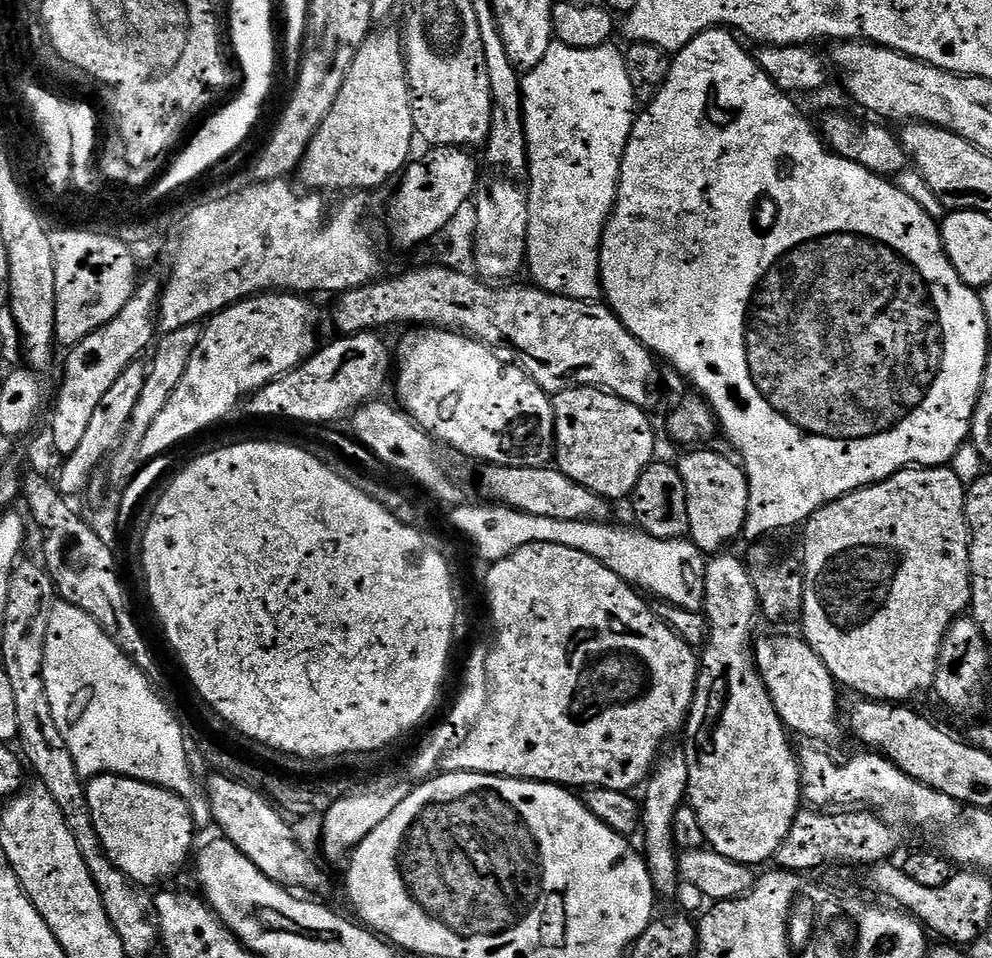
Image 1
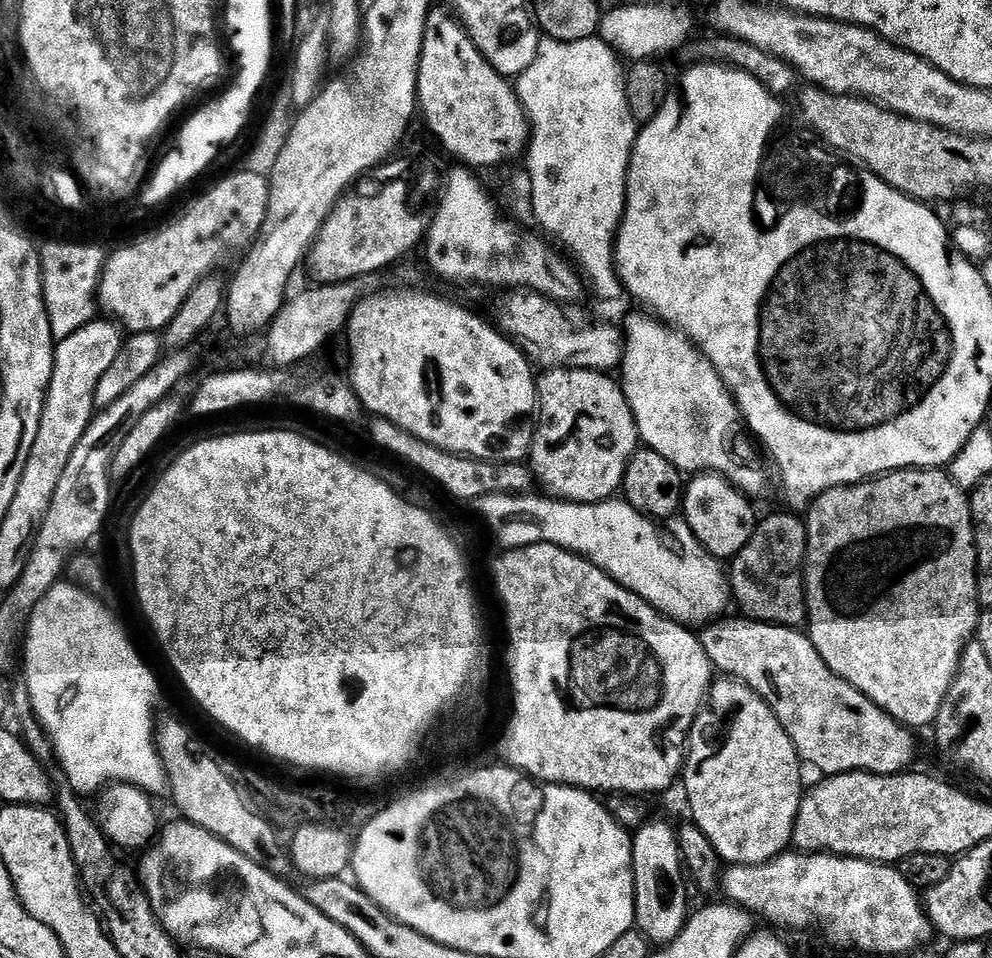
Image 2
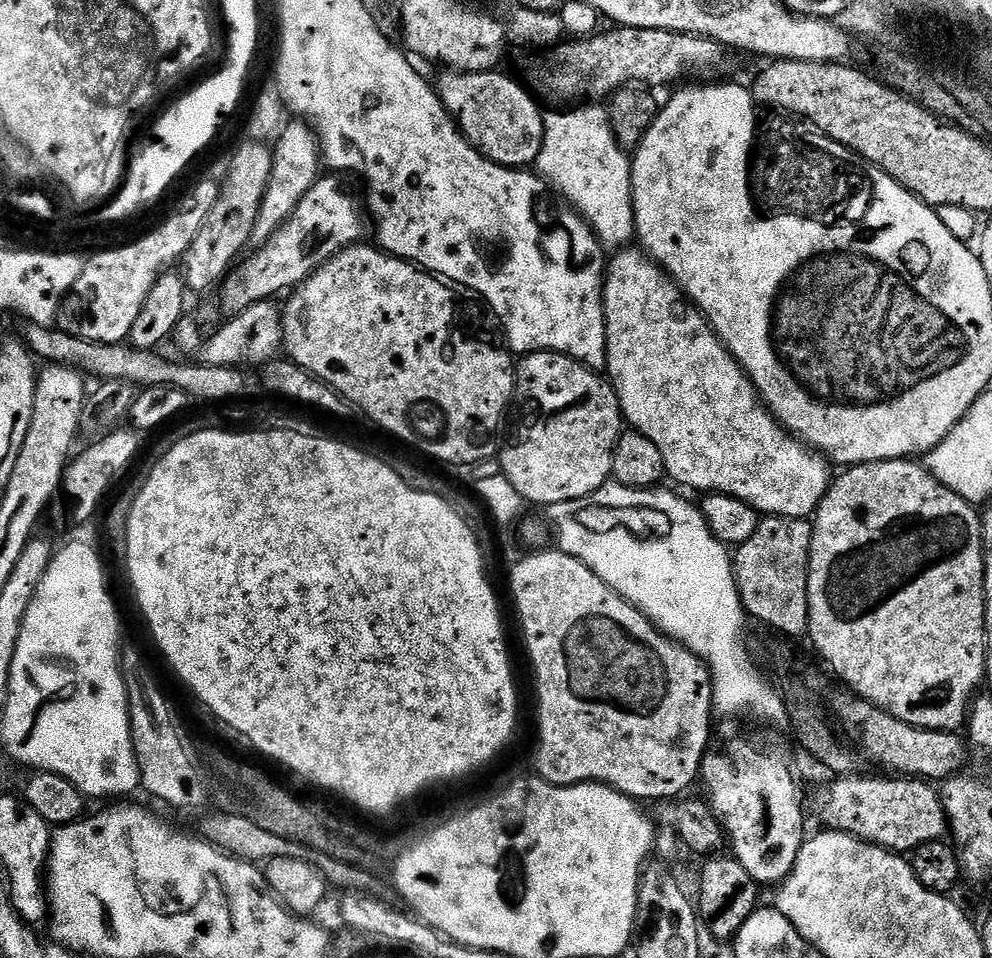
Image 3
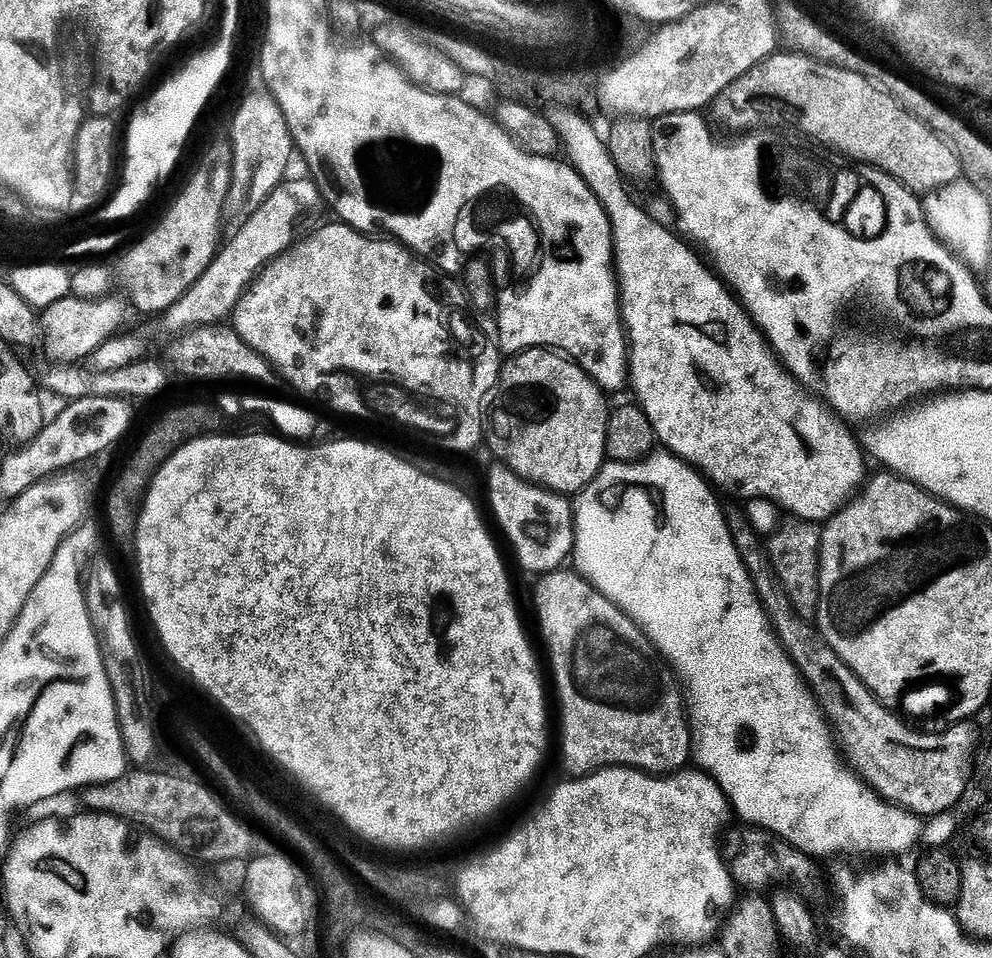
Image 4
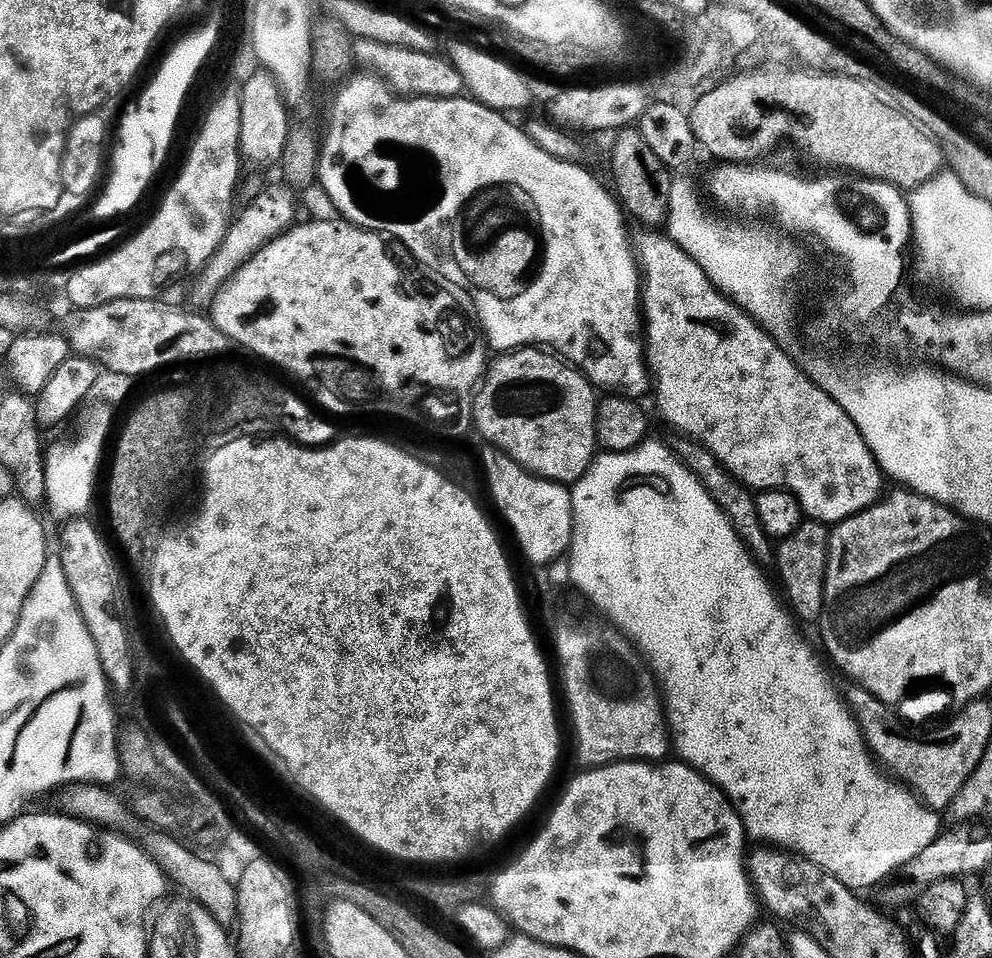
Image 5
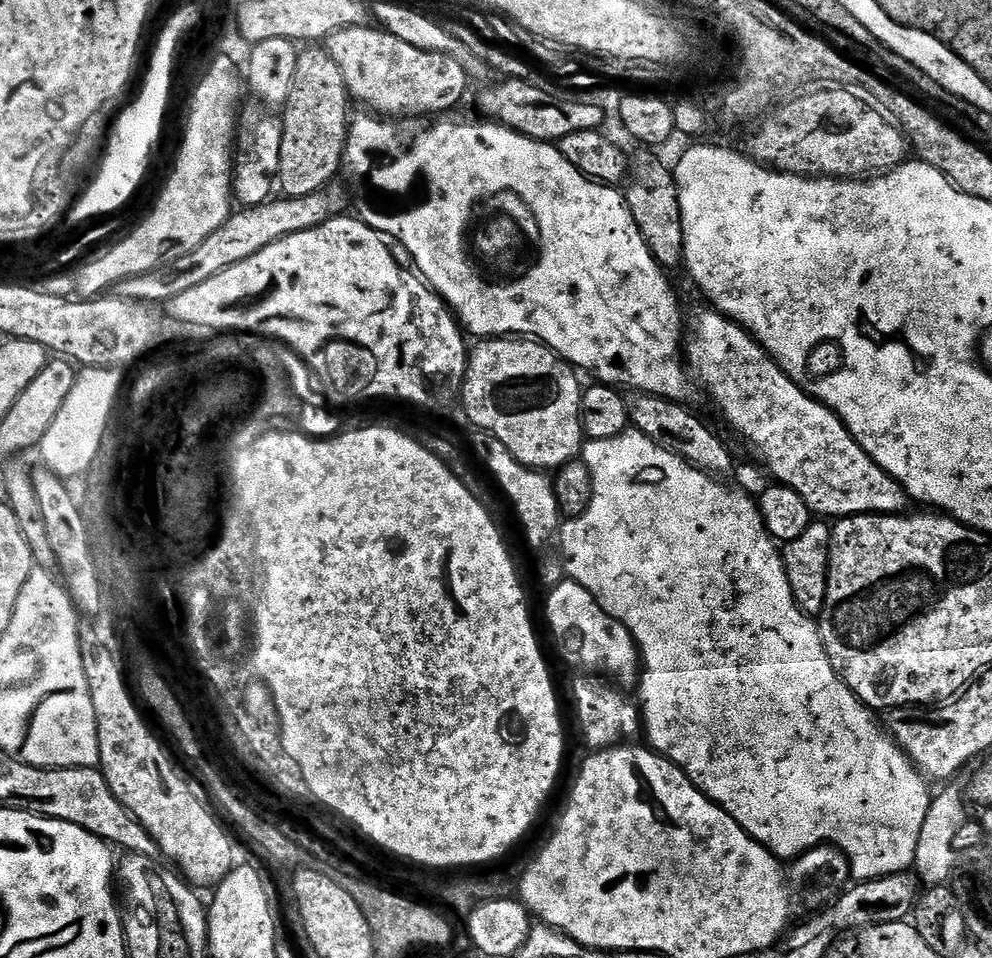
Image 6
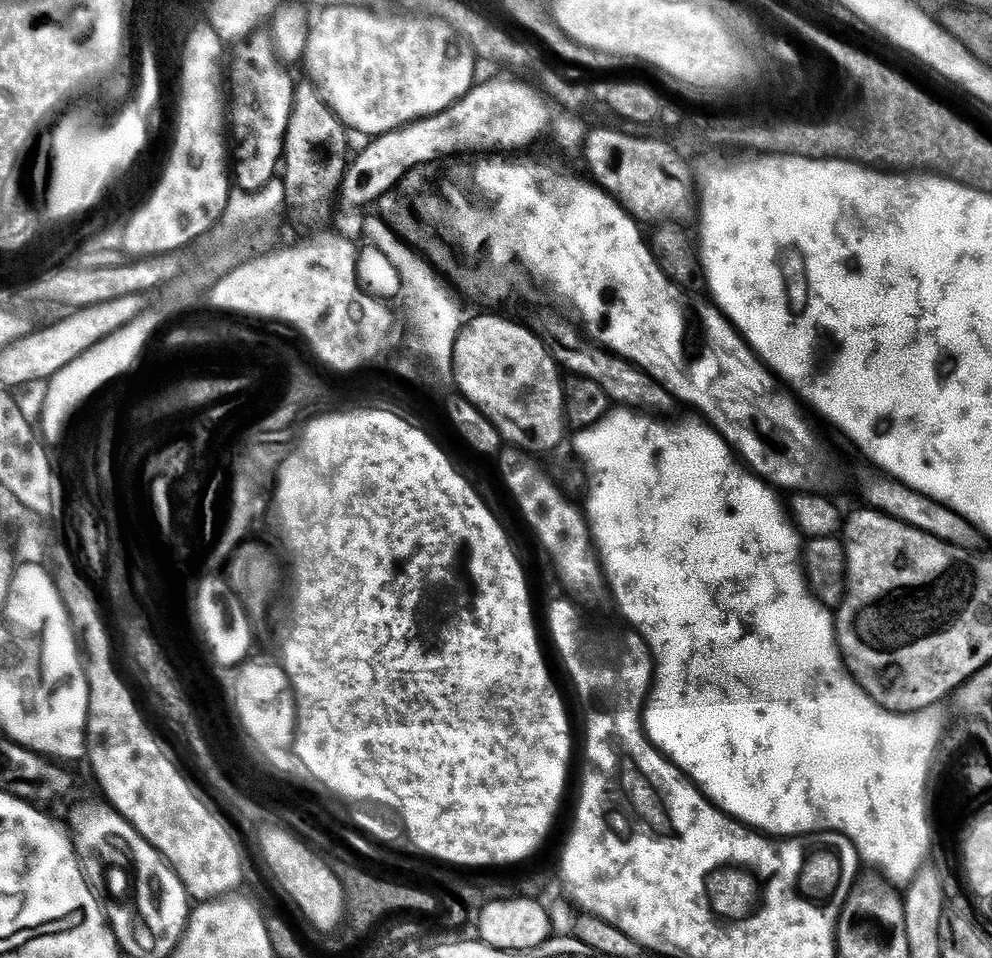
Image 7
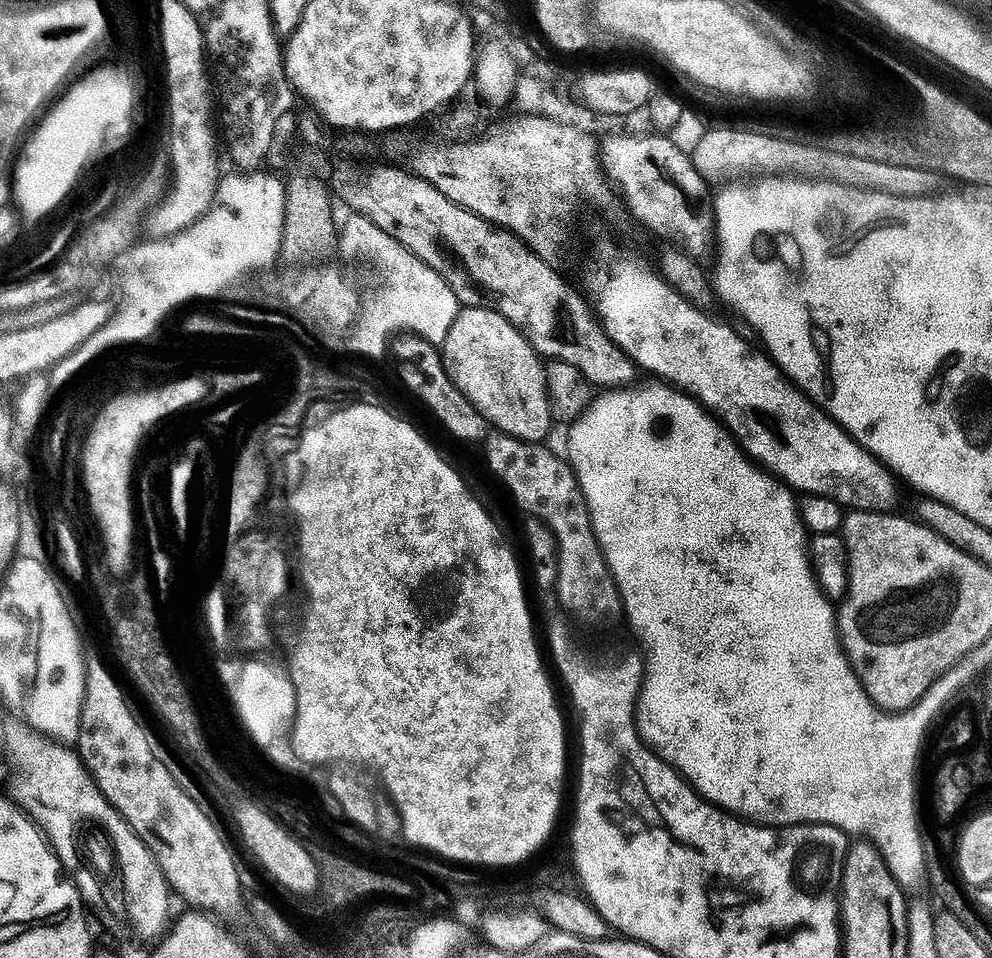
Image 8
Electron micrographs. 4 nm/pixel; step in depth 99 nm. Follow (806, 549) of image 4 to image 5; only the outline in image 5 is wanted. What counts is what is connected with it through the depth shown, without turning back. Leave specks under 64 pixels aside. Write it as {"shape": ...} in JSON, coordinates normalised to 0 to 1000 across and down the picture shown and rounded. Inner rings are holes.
{"shape":[[[815,543],[804,550],[794,561],[785,565],[781,573],[781,596],[786,596],[786,605],[790,609],[789,621],[794,621],[793,629],[803,644],[810,647],[826,648],[831,641],[831,609],[835,594],[835,562],[836,548],[825,543]]]}

